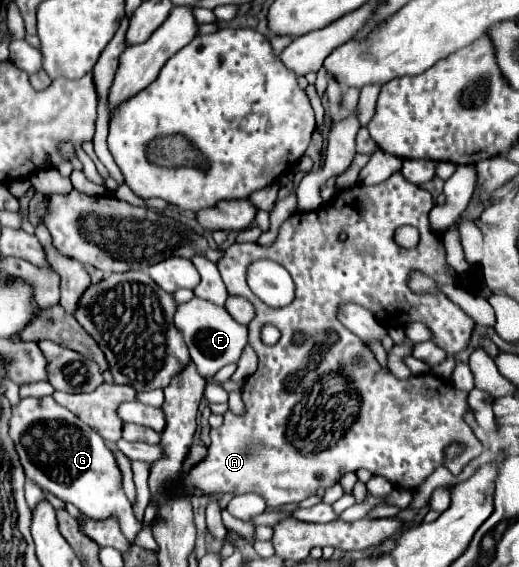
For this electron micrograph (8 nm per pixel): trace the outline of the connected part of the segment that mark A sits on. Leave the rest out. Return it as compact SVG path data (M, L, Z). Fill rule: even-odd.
M395 172L391 178L387 178L387 180L381 182L381 184L375 184L375 186L361 186L361 184L357 184L357 186L353 186L353 188L341 190L339 196L337 196L335 200L331 200L329 204L325 204L325 206L323 206L321 210L317 210L317 212L295 212L295 214L291 214L291 216L281 224L279 234L277 234L277 238L275 238L275 242L273 242L271 246L261 246L261 244L233 244L233 246L229 246L229 248L225 250L223 258L217 262L217 268L219 268L219 272L221 272L221 278L223 278L223 282L225 282L225 286L227 286L229 296L243 296L243 298L247 298L247 300L253 304L253 308L255 308L255 318L249 322L247 328L249 328L249 344L251 344L253 350L257 352L259 366L257 366L257 372L255 372L255 374L251 374L251 376L245 378L245 384L243 384L243 388L241 388L241 398L243 398L243 404L245 404L245 414L233 414L231 410L227 410L227 412L223 414L223 418L225 418L225 420L223 420L223 426L211 430L211 446L209 446L207 458L205 458L203 462L199 462L189 474L183 474L183 480L181 480L181 490L183 490L183 492L193 492L195 488L199 488L203 494L223 494L223 492L229 492L229 494L247 494L247 492L253 492L253 494L259 494L259 496L267 502L269 508L279 508L279 506L285 506L285 504L299 504L301 500L313 496L319 488L331 488L331 486L335 486L335 484L343 478L343 474L347 474L347 472L357 472L359 468L365 468L365 470L369 470L373 476L381 476L381 478L389 480L393 486L405 486L405 488L413 490L413 488L421 486L421 484L427 480L427 476L433 474L435 468L445 466L451 474L461 474L461 470L463 470L473 458L477 458L477 456L481 454L481 450L483 450L483 448L481 448L481 442L479 442L477 436L473 434L471 426L465 422L465 414L467 414L467 410L471 410L469 404L467 404L467 396L469 396L467 392L455 392L455 388L451 386L451 382L447 382L447 380L443 380L443 378L439 378L439 376L427 376L427 378L425 378L425 376L409 376L409 378L405 378L405 380L397 380L391 372L387 372L387 370L377 362L377 358L375 358L375 354L371 352L371 348L369 348L365 342L361 342L353 332L349 332L347 328L343 328L343 324L339 324L339 320L337 320L337 316L335 316L337 306L339 306L339 304L345 304L345 302L355 302L355 304L367 306L367 308L373 312L373 316L375 316L381 324L405 326L405 324L409 324L409 322L421 320L419 316L427 316L427 326L429 326L429 330L433 332L433 342L439 344L449 356L457 356L457 354L461 352L461 348L467 346L469 336L471 336L471 330L473 330L473 326L475 326L475 322L471 320L471 316L467 316L459 306L451 304L451 300L449 300L443 292L417 294L417 292L413 292L413 290L409 288L409 274L411 274L411 272L423 272L423 274L427 274L429 278L433 278L435 282L447 282L447 284L451 282L451 278L449 278L449 274L447 274L447 260L445 260L443 242L441 242L439 236L433 234L431 228L429 228L429 210L431 210L431 208L433 208L433 198L431 198L431 194L429 194L427 190L423 190L423 188L419 188L419 186L415 186L415 184L411 184L411 182L407 182L407 180L401 176L401 172ZM403 224L415 226L415 228L419 230L421 236L419 236L419 244L417 244L415 248L401 248L401 246L393 240L395 230L403 226ZM339 228L347 228L349 238L347 238L345 242L339 240ZM261 258L269 258L269 260L273 260L273 262L279 262L279 264L281 264L283 268L287 268L287 272L291 274L291 278L293 278L293 282L295 282L295 286L297 286L297 292L295 292L295 300L293 300L289 306L279 308L279 310L267 308L265 304L259 304L259 302L255 300L255 294L247 288L247 282L245 282L247 266L249 266L251 262L255 262L255 260L261 260ZM263 324L273 324L273 326L277 326L277 328L281 330L281 338L279 338L279 342L277 342L275 346L265 346L265 344L261 342L261 338L259 338L261 332L259 332L259 330L261 330ZM315 372L317 372L317 384L311 388L311 378L315 376ZM451 444L461 444L463 450L461 450L459 458L455 458L455 460L445 460L445 448L451 446Z

